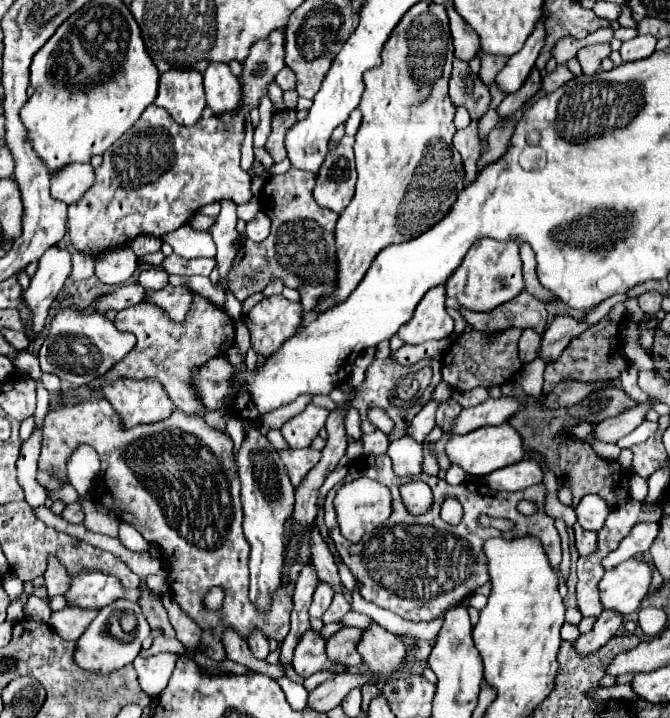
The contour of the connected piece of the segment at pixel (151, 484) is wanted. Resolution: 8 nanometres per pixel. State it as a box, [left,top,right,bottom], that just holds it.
[38,398,292,660]

